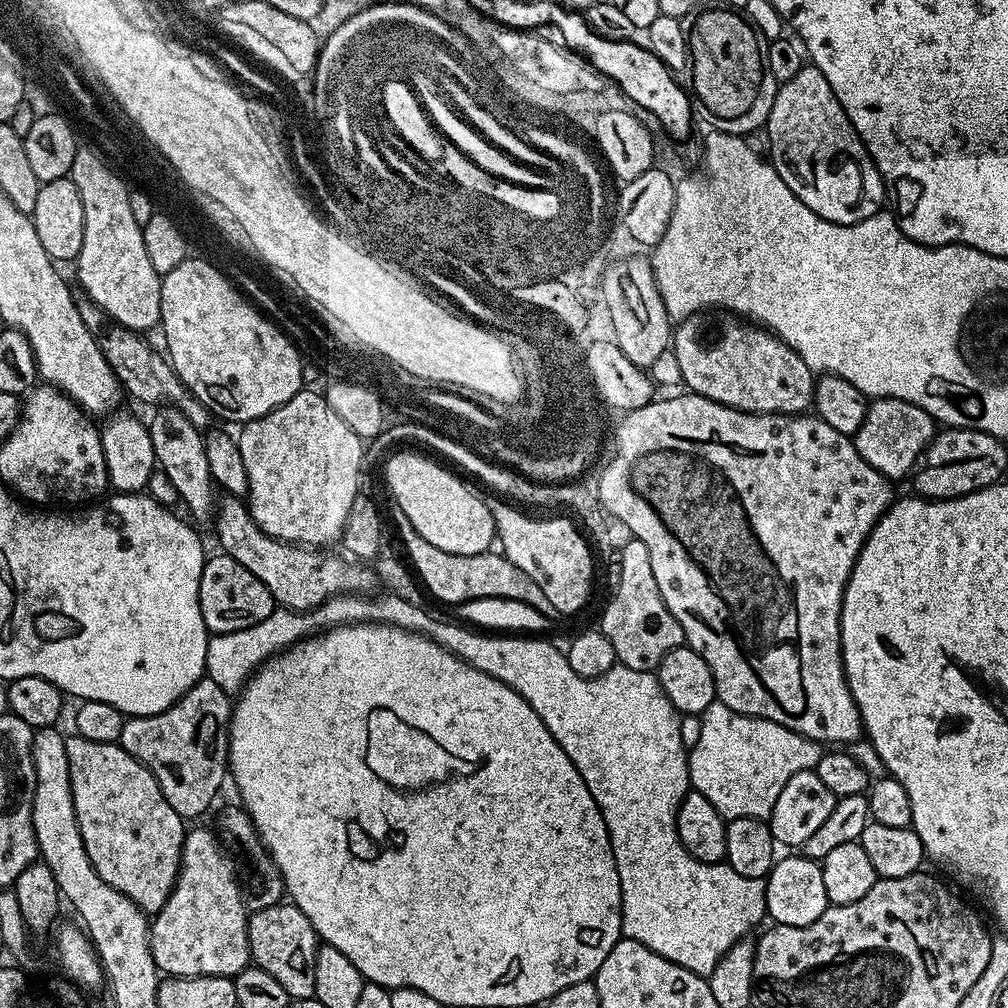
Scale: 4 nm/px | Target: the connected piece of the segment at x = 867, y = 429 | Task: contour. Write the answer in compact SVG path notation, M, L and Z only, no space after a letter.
M878 396L869 403L866 418L862 426L858 426L854 443L858 454L862 454L862 458L874 466L874 470L882 473L887 480L899 482L917 467L916 459L925 455L937 431L937 421L926 410L910 402L902 402L902 398Z

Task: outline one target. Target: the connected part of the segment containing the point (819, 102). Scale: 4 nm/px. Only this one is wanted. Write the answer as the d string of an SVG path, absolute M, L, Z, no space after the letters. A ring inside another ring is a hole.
M805 63L794 78L775 89L774 106L768 115L766 133L768 132L768 148L772 151L770 162L778 170L782 182L794 190L814 214L826 218L835 224L857 224L881 211L886 204L886 189L876 163L870 158L860 135L854 130L846 110L834 98L834 90L830 90L830 82L826 82L826 74L818 70L816 65Z

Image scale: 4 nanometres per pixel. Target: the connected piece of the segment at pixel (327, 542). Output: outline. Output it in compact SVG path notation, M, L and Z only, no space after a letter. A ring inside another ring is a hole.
M301 390L298 394L294 394L294 398L290 398L282 406L270 410L265 416L260 416L257 420L247 421L241 427L244 429L241 430L240 436L238 435L238 443L242 450L242 462L246 465L246 478L248 479L246 503L248 505L248 513L252 515L256 525L266 535L273 536L276 540L285 540L287 544L332 546L335 540L337 543L343 537L346 518L354 506L354 498L361 491L360 463L364 460L366 444L358 434L354 434L354 430L350 430L350 426L346 426L346 422L342 422L342 418L338 418L338 414L334 414L334 410L330 410L330 406L324 401L323 395L319 391L314 391L316 390Z

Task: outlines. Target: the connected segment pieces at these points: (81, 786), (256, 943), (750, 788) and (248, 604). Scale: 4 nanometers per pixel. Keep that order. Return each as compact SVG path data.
M75 734L66 739L66 762L70 762L70 790L74 794L74 814L78 818L78 830L86 846L86 854L98 870L98 878L114 890L126 894L130 902L137 904L145 914L155 914L166 906L180 873L182 846L186 835L185 817L180 816L166 802L154 774L142 766L119 743L90 742Z
M281 902L266 910L251 913L248 918L248 951L255 967L275 978L292 1000L314 997L314 962L318 937L310 918L294 903Z
M713 702L699 717L702 734L698 734L698 742L694 742L688 753L688 782L698 794L702 794L702 798L710 801L710 806L714 806L714 810L718 810L718 814L724 817L725 821L738 818L767 821L786 782L790 782L794 774L813 771L822 755L821 745L817 741L806 738L778 722L738 714L730 710L730 706L719 702Z
M223 554L209 555L204 561L202 578L200 579L200 609L204 624L209 633L219 634L246 630L250 626L258 626L262 618L270 618L270 614L278 606L269 590L242 562L234 562L234 558Z

